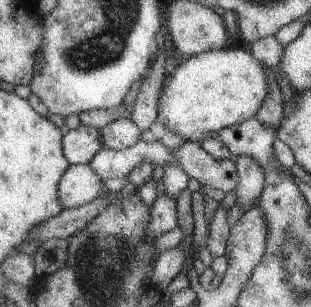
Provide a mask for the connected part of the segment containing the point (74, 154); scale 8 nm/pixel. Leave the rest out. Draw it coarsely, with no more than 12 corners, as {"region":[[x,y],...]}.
{"region":[[80,125],[65,132],[70,165],[89,164],[104,148],[102,132]]}

